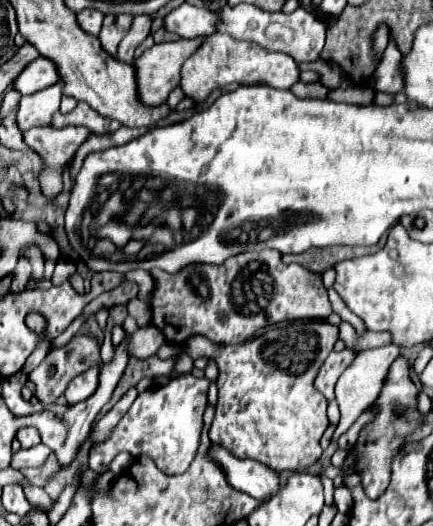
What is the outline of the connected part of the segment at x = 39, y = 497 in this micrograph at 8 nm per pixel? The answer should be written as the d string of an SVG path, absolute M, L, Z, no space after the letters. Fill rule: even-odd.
M18 483L18 485L22 485L24 495L26 495L26 499L28 499L28 503L30 503L30 505L42 505L48 510L52 508L54 501L43 488L32 485L24 485L22 483Z

